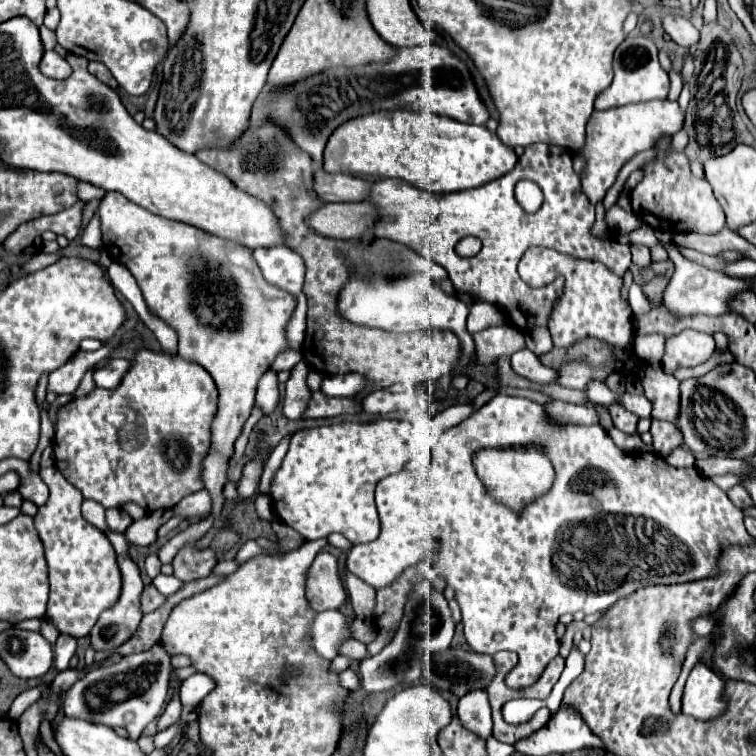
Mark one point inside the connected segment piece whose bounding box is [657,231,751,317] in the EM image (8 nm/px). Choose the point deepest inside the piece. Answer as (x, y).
(693, 290)

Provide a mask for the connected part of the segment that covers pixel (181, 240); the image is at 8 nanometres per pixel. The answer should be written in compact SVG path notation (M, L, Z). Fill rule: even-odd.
M107 193L101 199L99 215L101 215L101 231L103 231L103 249L109 253L111 261L117 261L131 271L131 275L135 277L145 297L149 313L159 317L161 321L165 321L169 327L177 331L179 355L187 361L199 363L205 371L209 371L209 375L213 377L219 389L219 411L213 421L213 445L211 445L209 457L205 457L205 463L203 463L205 467L203 481L205 481L205 489L209 489L213 497L213 513L217 521L221 515L221 507L225 503L225 499L221 497L221 489L227 479L227 461L233 455L233 443L239 437L243 423L247 421L253 409L259 379L271 369L275 357L281 351L289 349L285 335L297 301L287 291L281 291L265 283L251 253L249 253L249 263L247 261L233 263L231 255L237 249L235 243L209 235L193 225L155 215L135 205L121 193Z

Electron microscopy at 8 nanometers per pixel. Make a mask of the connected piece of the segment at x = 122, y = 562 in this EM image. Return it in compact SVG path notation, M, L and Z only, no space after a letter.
M119 555L119 567L121 567L121 575L123 575L123 589L121 589L121 597L119 601L101 613L99 621L95 623L95 627L91 629L91 647L95 649L95 653L99 651L115 651L117 647L121 647L127 639L131 639L141 623L143 611L141 611L141 593L143 593L143 581L139 575L139 567L131 561L131 557L121 557Z

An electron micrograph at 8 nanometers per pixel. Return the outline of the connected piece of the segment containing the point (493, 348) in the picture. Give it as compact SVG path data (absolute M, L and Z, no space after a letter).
M491 327L487 331L479 331L473 335L475 339L475 355L479 367L489 367L497 363L501 357L511 357L513 353L525 349L523 331L511 331L511 327Z

